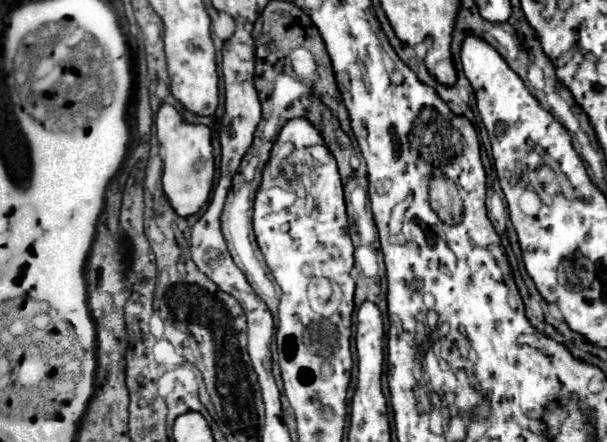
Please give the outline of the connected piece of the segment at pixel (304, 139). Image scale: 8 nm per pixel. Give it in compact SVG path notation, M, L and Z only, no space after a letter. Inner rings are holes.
M293 118L281 128L279 142L293 142L295 146L313 146L323 144L323 138L307 118Z

